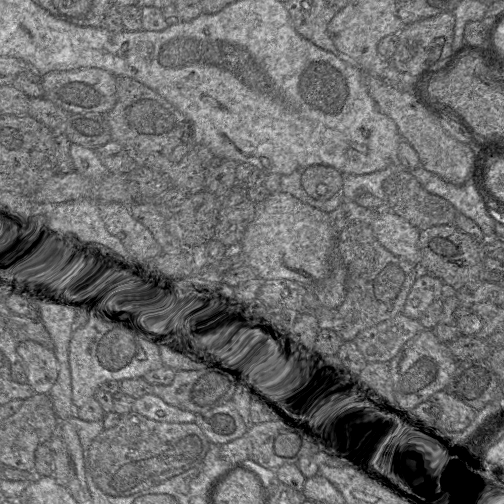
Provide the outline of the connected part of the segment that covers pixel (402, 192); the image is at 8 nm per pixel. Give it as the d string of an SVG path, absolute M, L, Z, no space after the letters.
M409 171L393 173L383 182L386 207L418 229L454 224L458 211L446 199L427 192Z

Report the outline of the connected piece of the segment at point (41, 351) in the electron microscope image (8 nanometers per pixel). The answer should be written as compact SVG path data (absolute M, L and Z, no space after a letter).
M27 340L18 345L17 353L23 360L28 384L35 393L49 394L59 375L59 362L54 350Z

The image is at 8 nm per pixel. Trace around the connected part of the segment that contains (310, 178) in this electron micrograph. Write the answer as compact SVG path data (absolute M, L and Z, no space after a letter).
M312 165L301 171L300 184L310 198L325 201L341 194L343 175L330 166Z

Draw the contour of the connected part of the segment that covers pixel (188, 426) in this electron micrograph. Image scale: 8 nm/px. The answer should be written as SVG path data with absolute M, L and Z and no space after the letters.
M132 411L122 415L115 427L104 429L93 440L86 452L86 469L90 470L97 486L105 494L114 497L129 496L195 468L210 455L216 445L218 444L213 442L197 422L161 422Z

